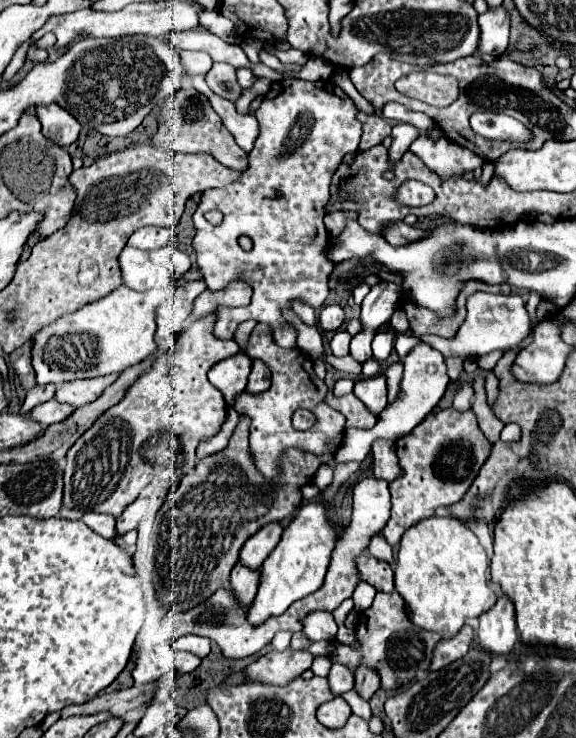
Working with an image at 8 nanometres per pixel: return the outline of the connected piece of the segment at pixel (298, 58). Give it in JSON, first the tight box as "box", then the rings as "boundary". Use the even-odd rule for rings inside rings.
{"box":[274,49,307,65],"boundary":[[[276,49],[274,54],[283,63],[295,63],[295,65],[305,65],[307,63],[307,55],[303,51],[299,51],[299,49],[289,49],[289,51],[279,51],[279,49]]]}

